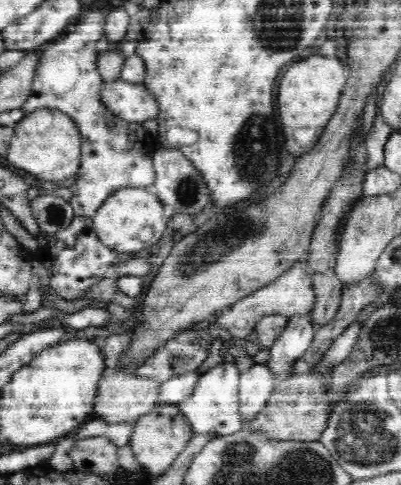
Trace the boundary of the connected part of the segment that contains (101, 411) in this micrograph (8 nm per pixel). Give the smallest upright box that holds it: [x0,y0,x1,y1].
[92,334,159,423]

